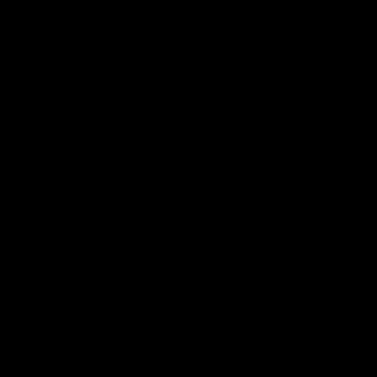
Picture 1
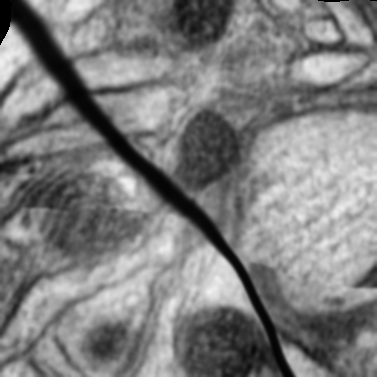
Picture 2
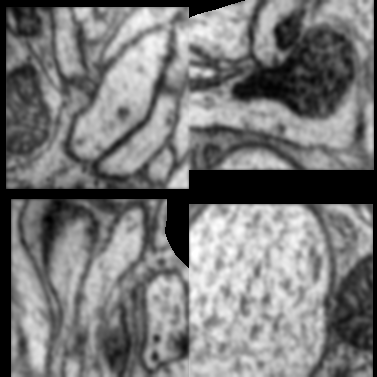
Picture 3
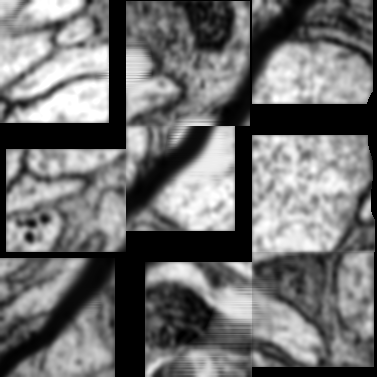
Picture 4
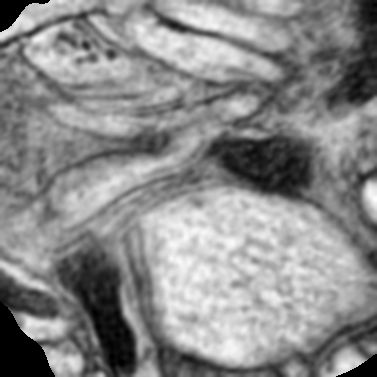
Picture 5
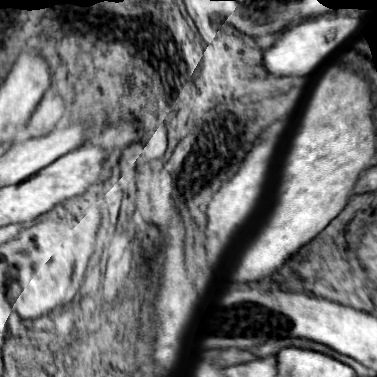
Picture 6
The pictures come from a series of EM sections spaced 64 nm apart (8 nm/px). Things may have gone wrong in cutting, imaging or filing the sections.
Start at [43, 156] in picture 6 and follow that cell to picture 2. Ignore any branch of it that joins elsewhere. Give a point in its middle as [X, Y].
[120, 68]

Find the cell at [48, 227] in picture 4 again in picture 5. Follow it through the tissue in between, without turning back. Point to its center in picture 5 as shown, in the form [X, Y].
[75, 55]

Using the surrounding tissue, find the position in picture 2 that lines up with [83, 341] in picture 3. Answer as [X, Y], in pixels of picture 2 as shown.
[152, 237]

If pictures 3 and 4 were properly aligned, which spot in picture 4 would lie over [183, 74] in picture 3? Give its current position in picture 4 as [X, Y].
[15, 90]

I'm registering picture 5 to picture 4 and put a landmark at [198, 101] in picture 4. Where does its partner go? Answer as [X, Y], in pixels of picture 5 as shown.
[292, 118]

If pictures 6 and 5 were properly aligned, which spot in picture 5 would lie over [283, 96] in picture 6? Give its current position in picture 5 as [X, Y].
[339, 207]

